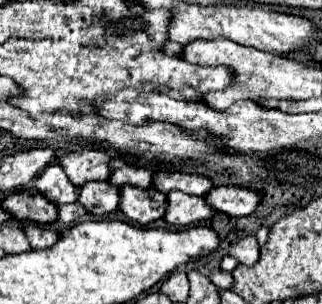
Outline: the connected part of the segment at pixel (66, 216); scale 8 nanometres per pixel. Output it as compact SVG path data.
M75 202L75 204L63 204L63 206L59 206L57 210L59 210L59 220L61 220L61 222L65 222L65 224L75 222L79 216L83 216L83 214L85 214L83 206L79 206L77 202Z

